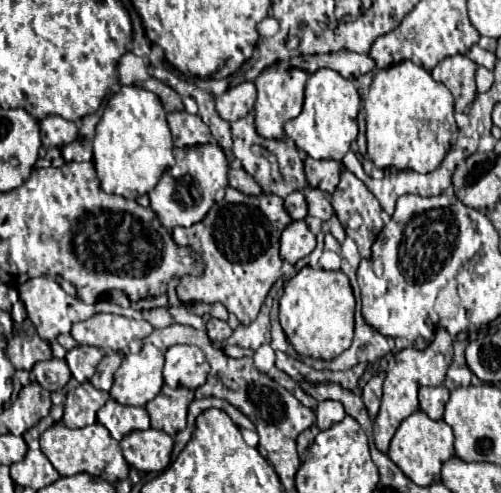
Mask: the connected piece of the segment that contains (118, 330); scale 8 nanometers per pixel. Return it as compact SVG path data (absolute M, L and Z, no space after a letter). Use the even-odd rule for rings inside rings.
M98 313L74 325L72 337L78 341L78 345L94 345L104 351L128 351L132 339L144 339L152 331L154 329L148 321Z

